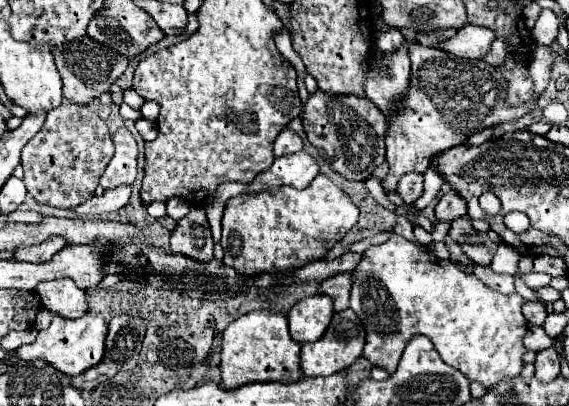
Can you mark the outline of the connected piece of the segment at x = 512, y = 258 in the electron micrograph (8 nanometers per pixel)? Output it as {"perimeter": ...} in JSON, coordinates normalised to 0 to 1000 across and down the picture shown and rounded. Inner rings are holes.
{"perimeter":[[[886,594],[875,599],[875,618],[868,628],[868,643],[861,653],[872,672],[896,672],[903,677],[910,667],[910,623],[896,613]]]}

